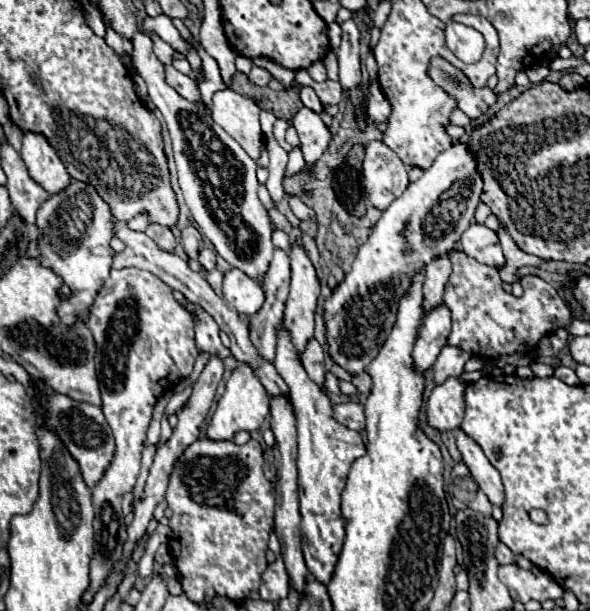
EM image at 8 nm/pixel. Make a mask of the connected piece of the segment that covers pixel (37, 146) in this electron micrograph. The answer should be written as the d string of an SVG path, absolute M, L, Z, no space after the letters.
M34 131L24 133L20 157L28 165L32 179L40 183L50 195L58 193L68 185L68 181L72 181L56 149L48 143L48 139L42 133Z

